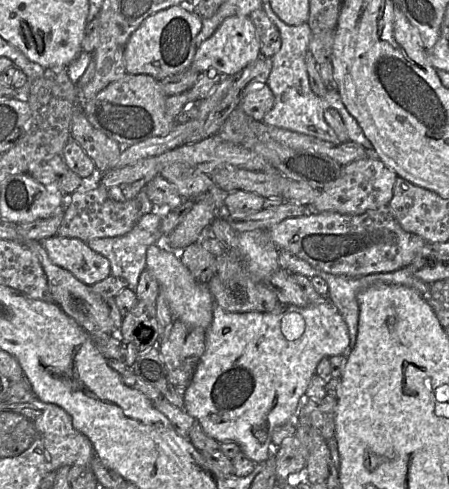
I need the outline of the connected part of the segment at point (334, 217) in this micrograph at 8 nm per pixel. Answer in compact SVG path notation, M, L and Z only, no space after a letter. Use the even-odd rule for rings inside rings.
M388 205L360 215L308 212L285 219L268 231L278 250L286 250L323 272L348 277L406 268L426 245L423 238L401 228Z

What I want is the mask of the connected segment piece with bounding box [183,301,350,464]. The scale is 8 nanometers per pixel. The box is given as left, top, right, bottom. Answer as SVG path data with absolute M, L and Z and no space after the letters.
M213 301L213 320L205 331L205 343L205 352L183 396L183 409L196 419L208 436L219 443L237 443L240 451L257 464L269 458L274 430L290 422L299 403L306 398L305 392L318 363L324 357L343 355L350 339L343 317L330 301L306 307L281 304L266 313L231 313Z

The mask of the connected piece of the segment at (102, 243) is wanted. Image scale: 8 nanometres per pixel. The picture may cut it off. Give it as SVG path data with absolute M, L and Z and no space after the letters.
M156 213L143 214L133 229L123 236L97 238L87 242L95 252L106 257L110 262L111 275L123 279L127 288L135 292L139 277L146 269L146 252L150 245L156 244L163 237L160 231L162 216Z

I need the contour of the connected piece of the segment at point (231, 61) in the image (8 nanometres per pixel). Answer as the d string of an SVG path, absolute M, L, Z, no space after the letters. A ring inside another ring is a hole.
M230 16L221 23L209 39L197 48L189 69L199 74L215 70L221 75L238 76L245 68L261 57L260 47L256 29L249 16Z

